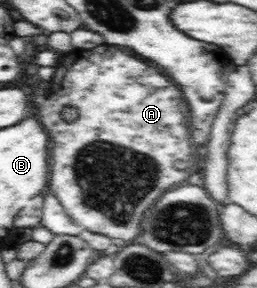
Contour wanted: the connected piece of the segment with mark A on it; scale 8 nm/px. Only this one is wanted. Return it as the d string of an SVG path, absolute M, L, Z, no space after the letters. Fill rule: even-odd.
M100 45L90 51L70 51L60 67L56 67L52 83L52 93L46 98L52 105L42 105L37 118L52 139L50 145L50 169L52 181L50 187L65 213L68 213L78 225L86 227L91 233L104 235L115 241L128 242L140 236L140 221L146 209L156 201L168 187L182 183L190 177L186 169L178 169L176 163L190 164L192 161L192 143L188 133L188 123L184 121L186 103L182 93L168 77L148 63L136 59L114 45ZM64 106L78 109L80 117L74 123L66 123L60 117Z

